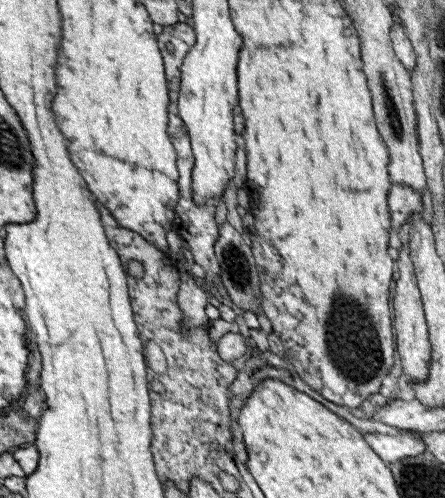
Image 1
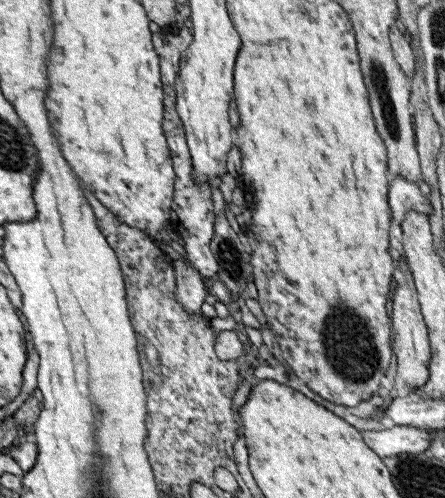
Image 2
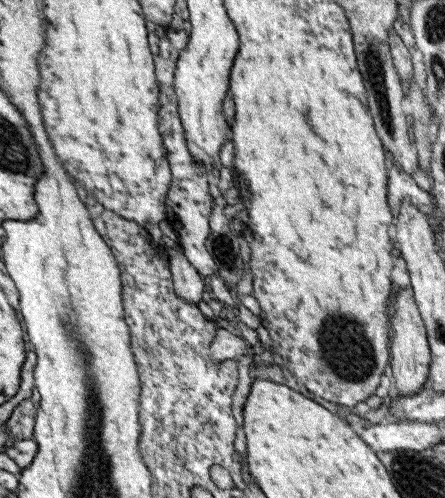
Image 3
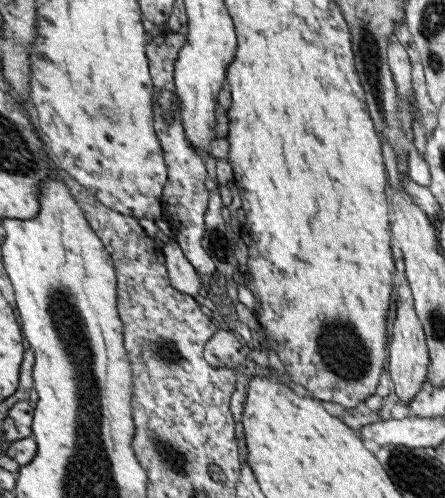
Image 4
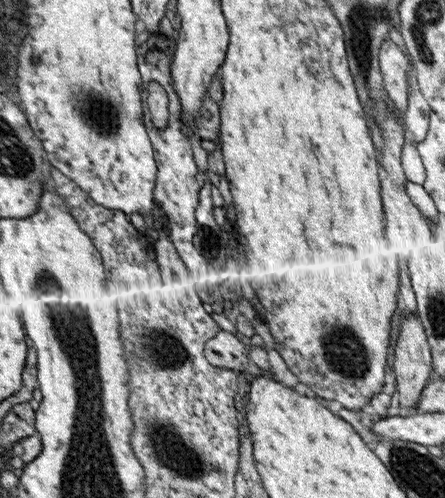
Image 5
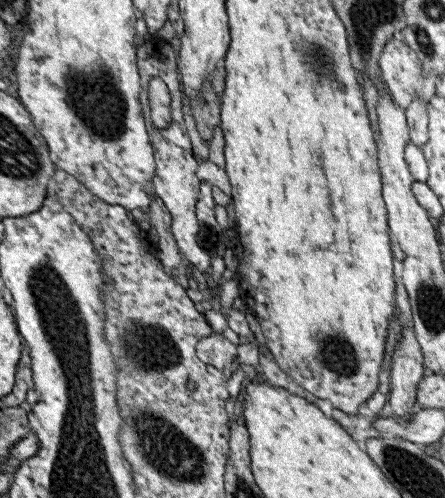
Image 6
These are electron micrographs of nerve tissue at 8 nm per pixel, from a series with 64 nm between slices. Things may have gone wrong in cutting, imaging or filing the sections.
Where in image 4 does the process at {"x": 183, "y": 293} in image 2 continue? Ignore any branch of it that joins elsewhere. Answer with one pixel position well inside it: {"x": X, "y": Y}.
{"x": 185, "y": 277}

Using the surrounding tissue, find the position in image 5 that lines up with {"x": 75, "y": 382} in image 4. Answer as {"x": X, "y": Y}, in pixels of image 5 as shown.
{"x": 80, "y": 381}

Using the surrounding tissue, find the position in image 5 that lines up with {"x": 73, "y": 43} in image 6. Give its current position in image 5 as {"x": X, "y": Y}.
{"x": 68, "y": 44}

